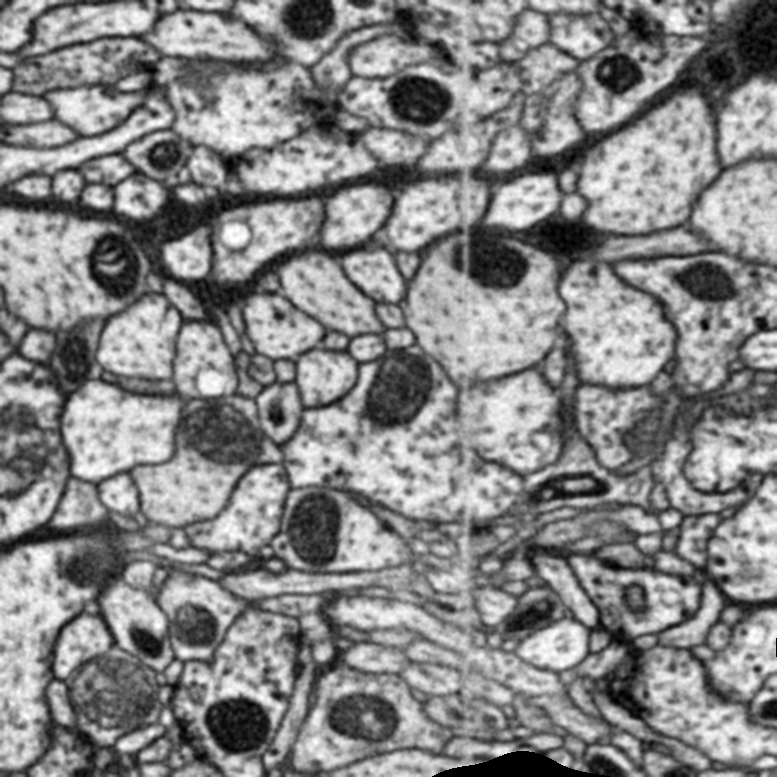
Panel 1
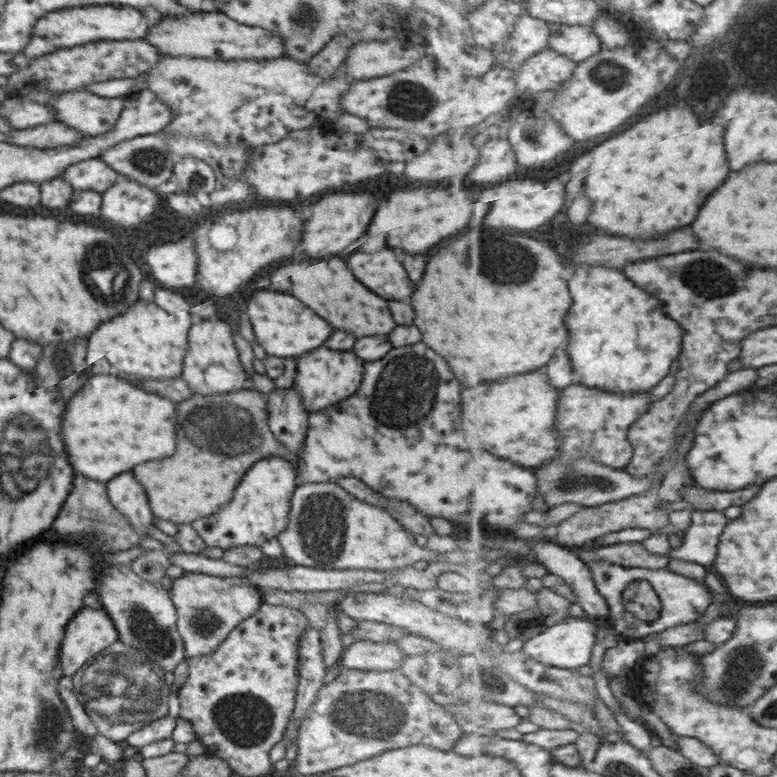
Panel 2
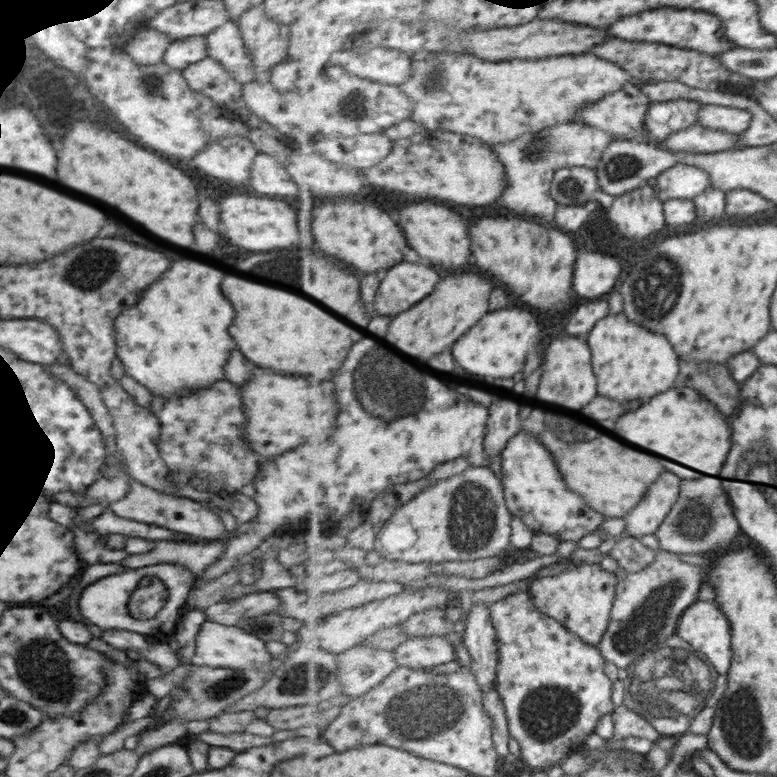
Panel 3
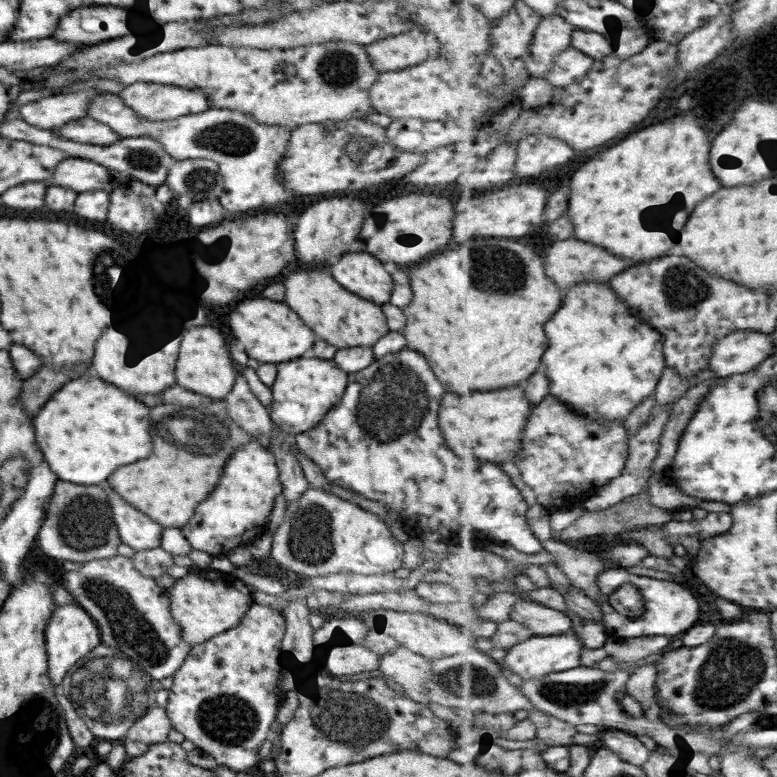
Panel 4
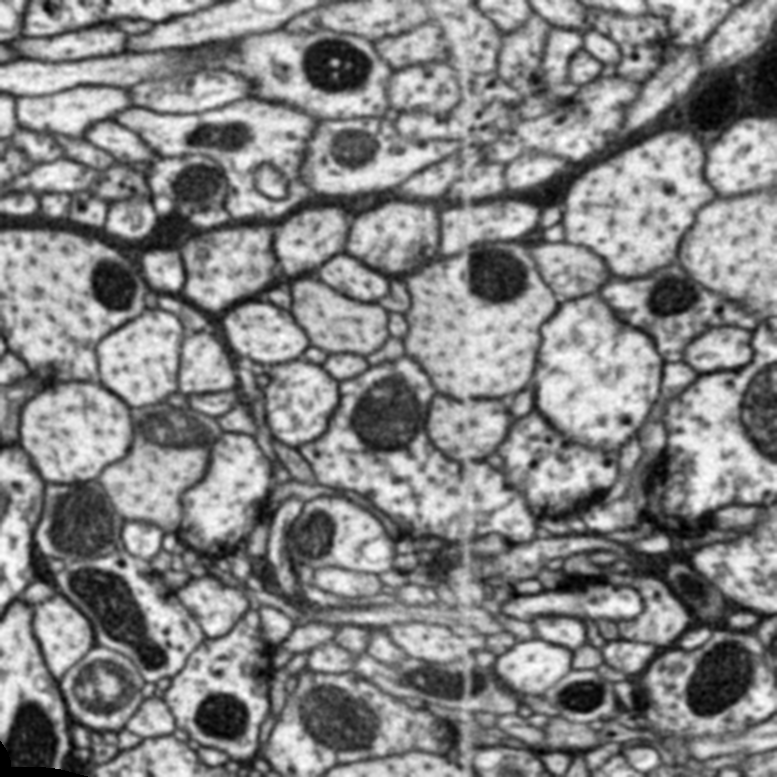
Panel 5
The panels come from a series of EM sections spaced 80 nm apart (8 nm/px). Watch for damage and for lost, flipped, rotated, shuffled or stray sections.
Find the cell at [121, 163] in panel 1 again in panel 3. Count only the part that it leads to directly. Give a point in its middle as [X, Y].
[682, 181]

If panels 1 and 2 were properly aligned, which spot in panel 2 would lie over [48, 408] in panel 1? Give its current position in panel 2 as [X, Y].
[57, 404]

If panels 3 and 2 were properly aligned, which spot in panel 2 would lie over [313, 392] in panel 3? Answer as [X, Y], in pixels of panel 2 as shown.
[477, 400]

